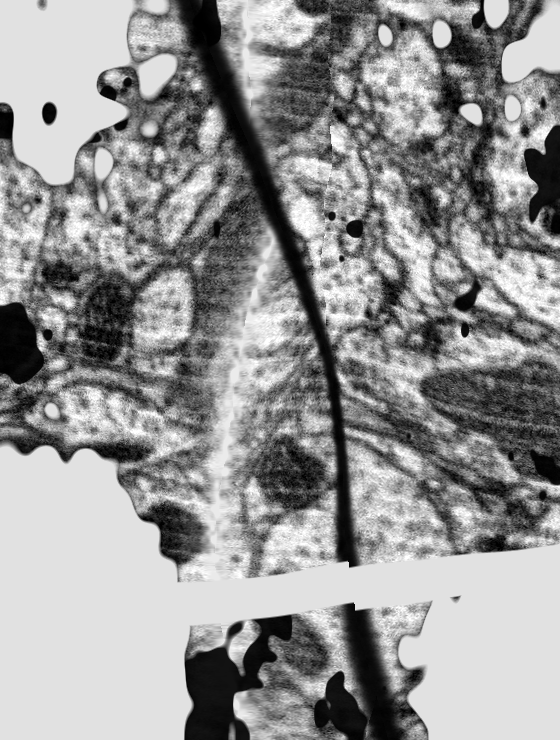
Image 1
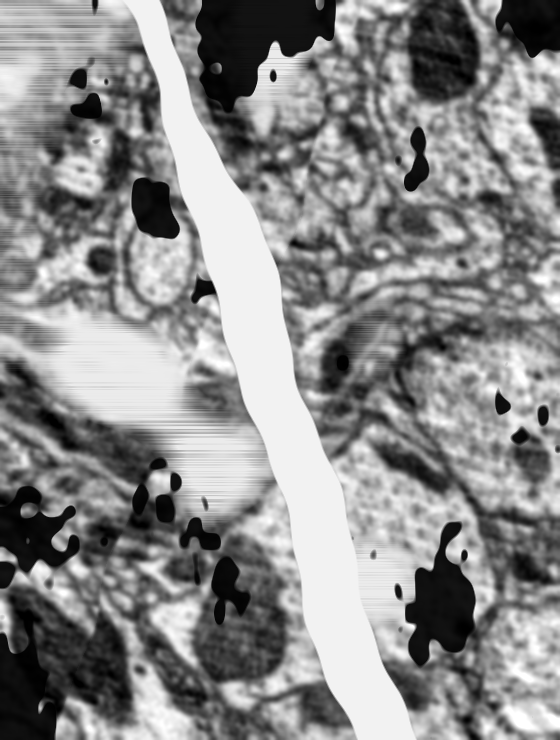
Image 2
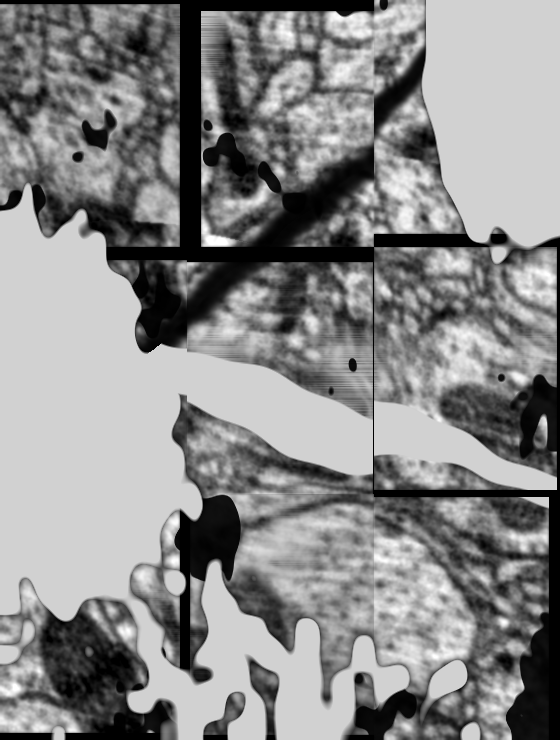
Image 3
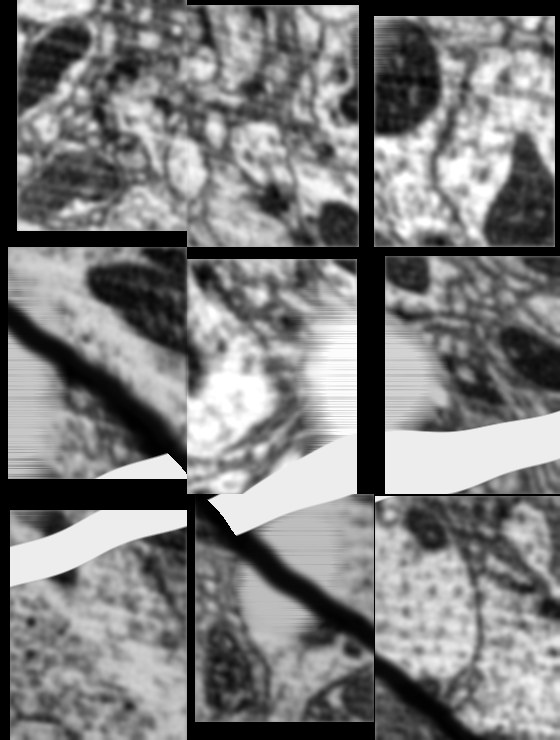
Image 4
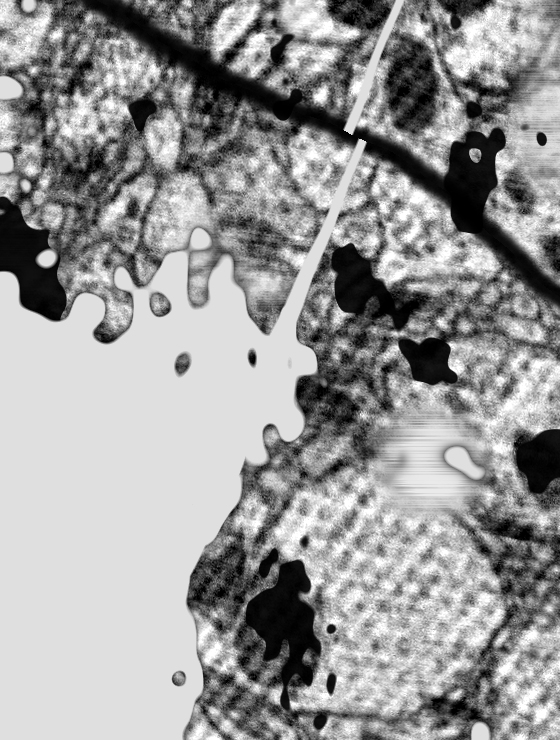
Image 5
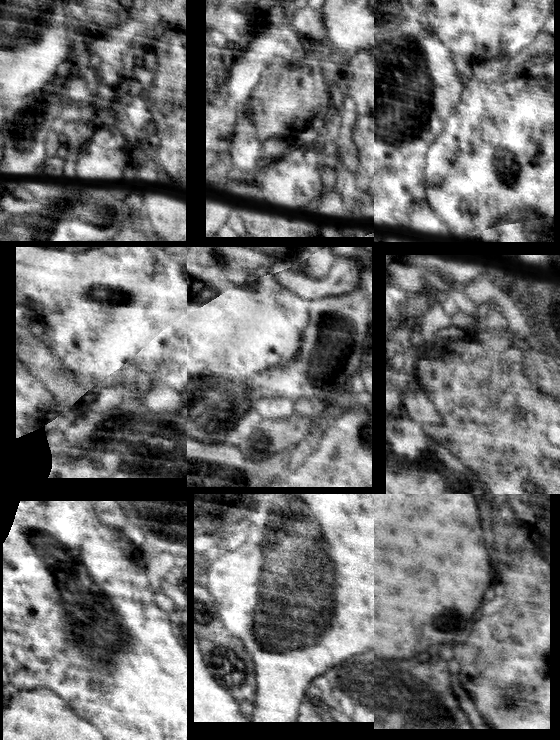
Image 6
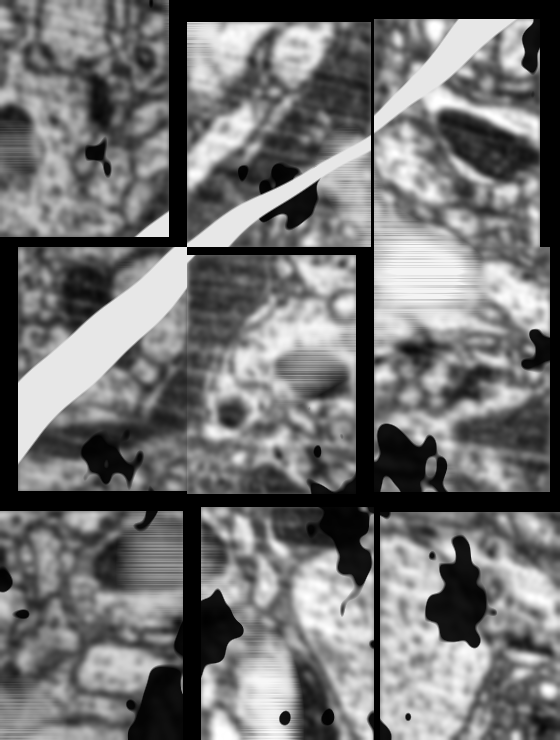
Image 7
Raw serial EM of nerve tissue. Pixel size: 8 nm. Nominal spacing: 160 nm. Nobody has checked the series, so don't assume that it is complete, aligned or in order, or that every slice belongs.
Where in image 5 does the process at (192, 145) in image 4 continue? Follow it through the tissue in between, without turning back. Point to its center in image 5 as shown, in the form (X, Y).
(180, 231)

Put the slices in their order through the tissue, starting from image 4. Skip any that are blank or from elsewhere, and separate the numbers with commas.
4, 6, 2, 5, 3, 1, 7

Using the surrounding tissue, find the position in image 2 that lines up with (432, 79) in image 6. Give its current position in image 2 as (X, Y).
(475, 40)

